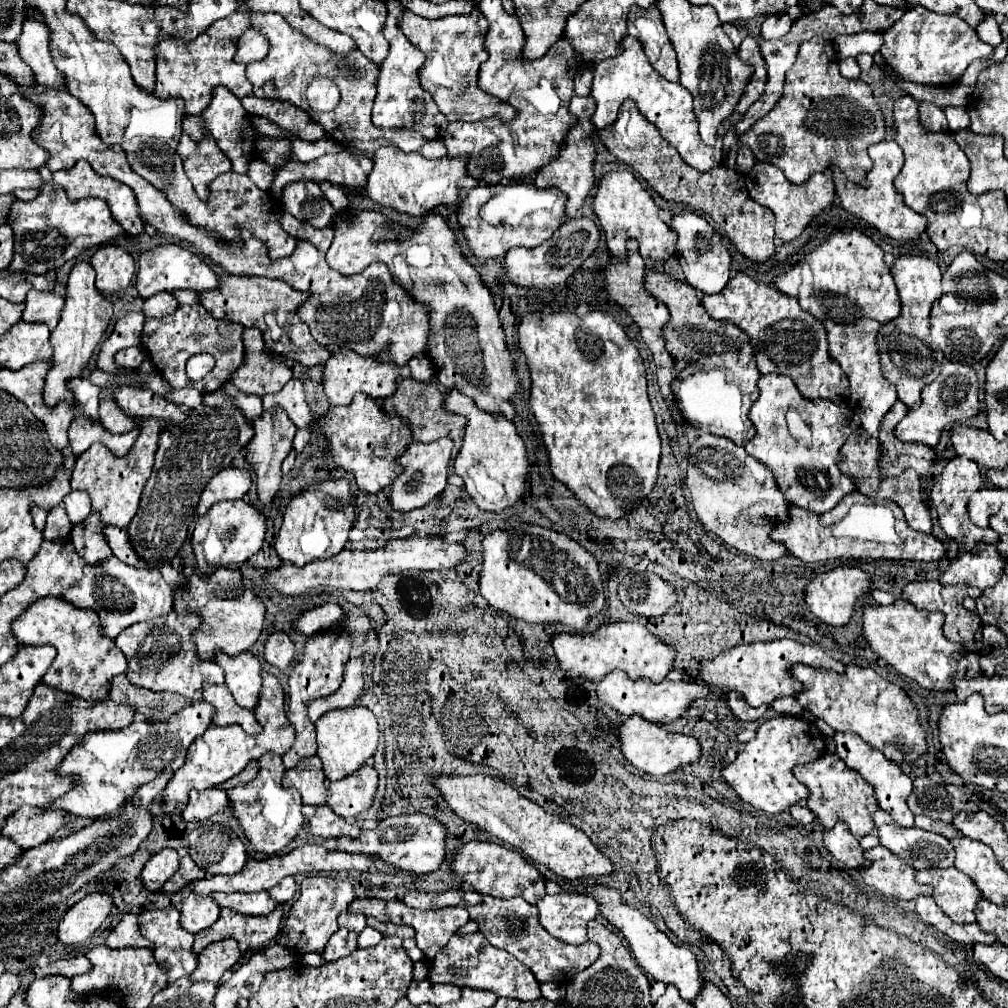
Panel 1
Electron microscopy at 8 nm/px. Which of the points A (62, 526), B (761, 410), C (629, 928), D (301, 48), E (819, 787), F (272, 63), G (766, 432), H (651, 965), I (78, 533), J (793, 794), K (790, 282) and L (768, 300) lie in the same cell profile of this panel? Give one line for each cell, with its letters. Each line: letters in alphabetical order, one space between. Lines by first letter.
A
B G
C H
D F
E
I
J
K
L

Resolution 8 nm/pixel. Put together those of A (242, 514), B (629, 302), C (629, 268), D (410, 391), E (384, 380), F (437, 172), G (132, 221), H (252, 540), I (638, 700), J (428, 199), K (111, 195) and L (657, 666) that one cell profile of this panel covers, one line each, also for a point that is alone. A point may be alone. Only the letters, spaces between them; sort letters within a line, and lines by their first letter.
A H
B C
D
E
F J
G K
I
L

